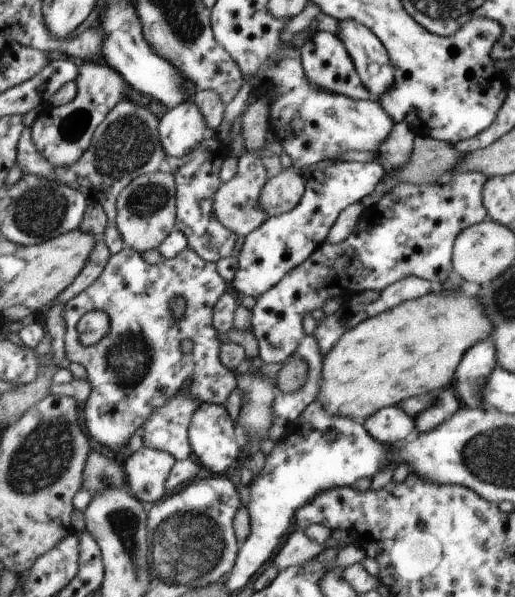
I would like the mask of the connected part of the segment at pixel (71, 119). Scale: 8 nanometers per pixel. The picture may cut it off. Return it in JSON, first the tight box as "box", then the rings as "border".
{"box":[32,61,130,167],"border":[[[83,61],[78,67],[80,75],[76,79],[78,83],[78,95],[74,101],[62,106],[47,106],[32,126],[34,143],[38,151],[55,165],[55,167],[71,167],[89,150],[90,139],[96,126],[104,119],[104,116],[118,102],[125,99],[125,89],[130,89],[125,79],[114,68],[110,69],[106,61]]]}

